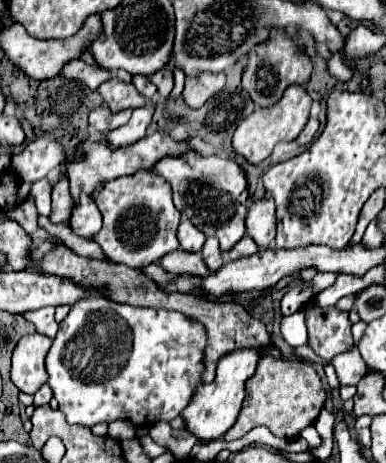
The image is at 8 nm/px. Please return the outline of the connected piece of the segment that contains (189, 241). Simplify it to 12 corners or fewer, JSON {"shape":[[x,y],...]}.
{"shape":[[190,221],[178,227],[180,247],[198,253],[204,247],[204,233]]}

